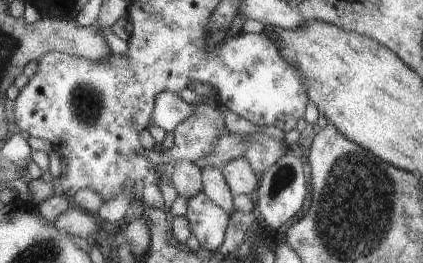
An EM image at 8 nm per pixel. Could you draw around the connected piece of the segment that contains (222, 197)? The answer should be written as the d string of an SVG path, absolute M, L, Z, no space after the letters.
M208 165L201 170L203 178L202 191L227 213L234 212L233 194L224 178L222 166Z

